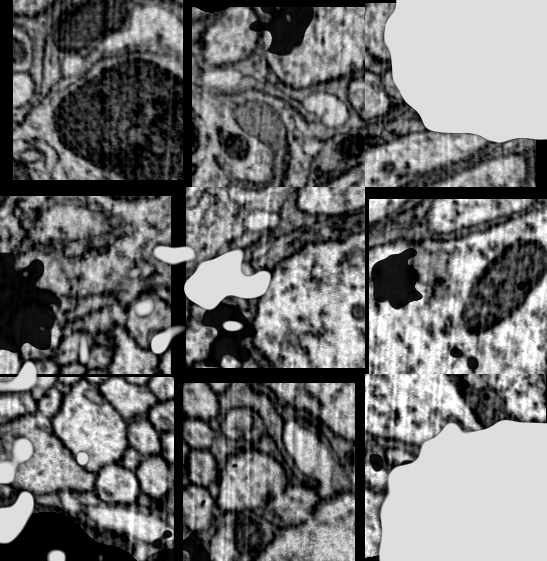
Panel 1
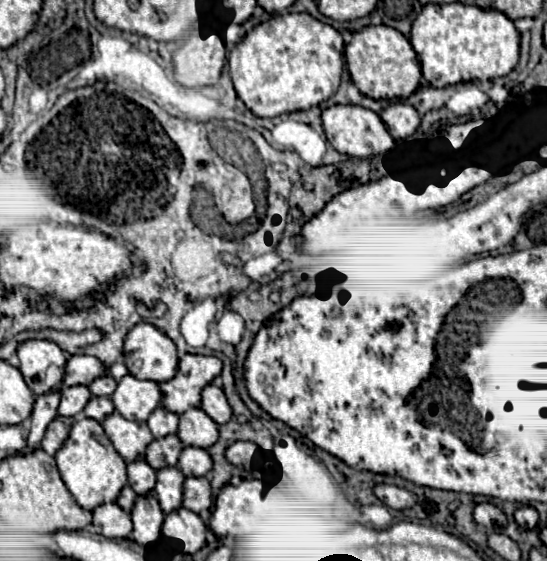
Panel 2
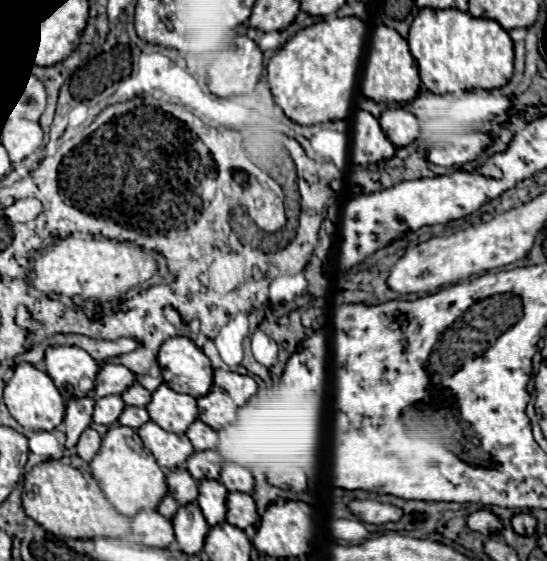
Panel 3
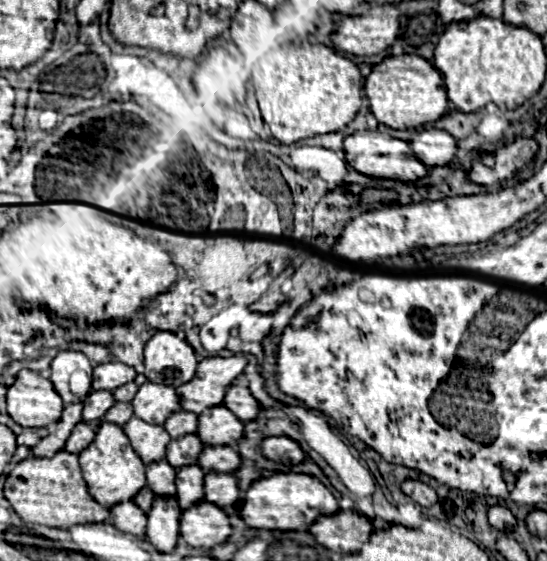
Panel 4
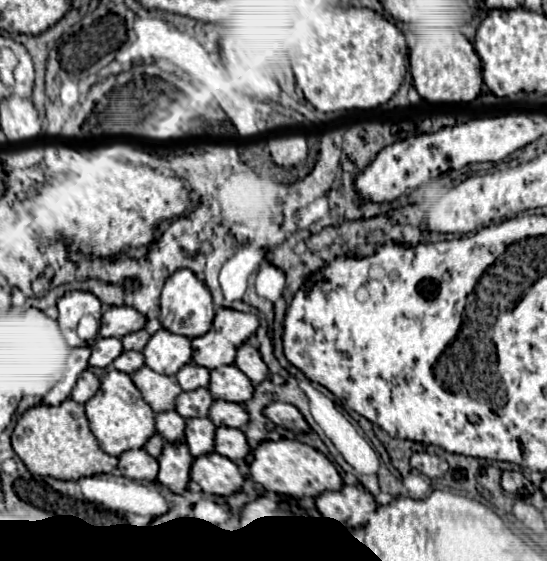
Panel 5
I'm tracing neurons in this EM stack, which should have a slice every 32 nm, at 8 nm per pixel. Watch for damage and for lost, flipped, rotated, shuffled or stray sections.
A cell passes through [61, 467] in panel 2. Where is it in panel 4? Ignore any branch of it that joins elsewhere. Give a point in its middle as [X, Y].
[115, 473]

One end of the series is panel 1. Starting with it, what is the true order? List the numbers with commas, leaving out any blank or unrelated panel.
1, 3, 2, 5, 4

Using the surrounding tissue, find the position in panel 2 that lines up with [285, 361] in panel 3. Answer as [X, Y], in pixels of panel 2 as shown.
[250, 336]

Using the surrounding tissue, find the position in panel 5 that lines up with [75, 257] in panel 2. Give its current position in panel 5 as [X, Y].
[121, 196]

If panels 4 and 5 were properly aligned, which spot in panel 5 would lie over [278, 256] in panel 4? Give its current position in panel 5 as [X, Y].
[297, 212]

